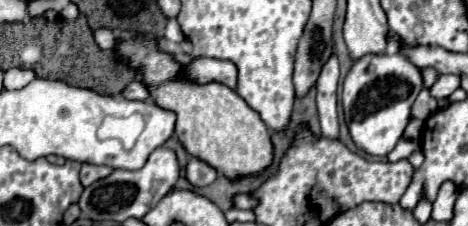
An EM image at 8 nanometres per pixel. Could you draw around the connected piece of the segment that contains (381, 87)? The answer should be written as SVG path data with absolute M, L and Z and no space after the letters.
M402 53L364 55L356 59L342 85L344 117L354 143L368 155L388 155L402 139L404 129L412 119L412 105L420 91L420 69L412 65Z

